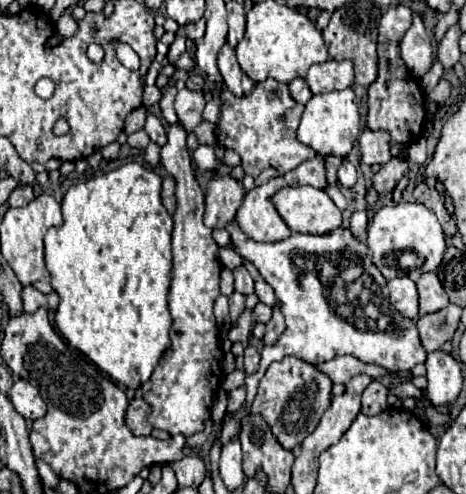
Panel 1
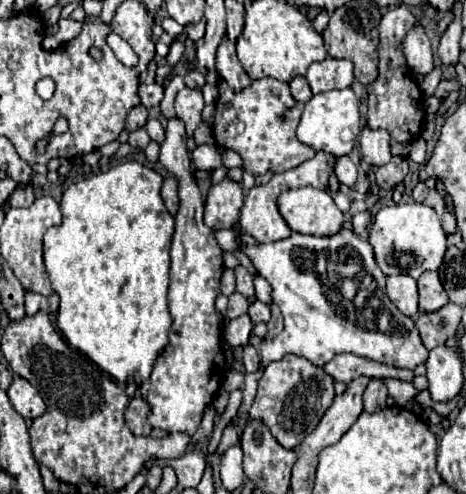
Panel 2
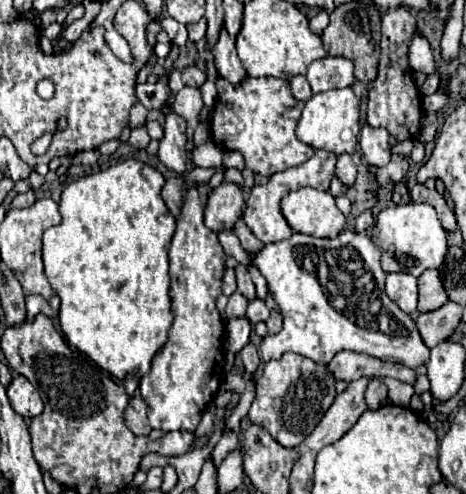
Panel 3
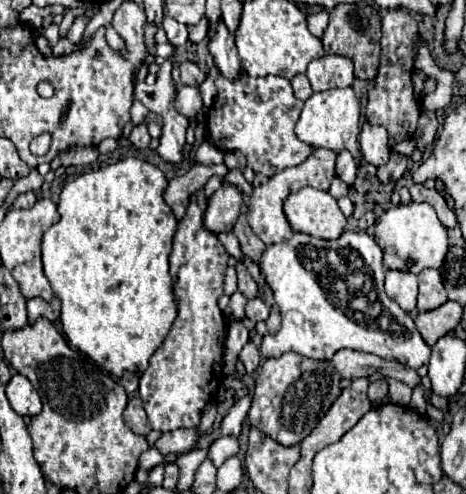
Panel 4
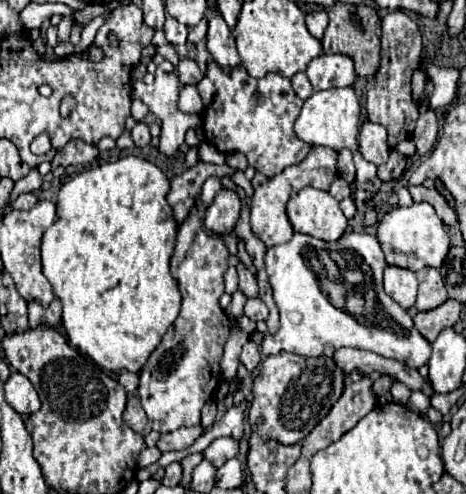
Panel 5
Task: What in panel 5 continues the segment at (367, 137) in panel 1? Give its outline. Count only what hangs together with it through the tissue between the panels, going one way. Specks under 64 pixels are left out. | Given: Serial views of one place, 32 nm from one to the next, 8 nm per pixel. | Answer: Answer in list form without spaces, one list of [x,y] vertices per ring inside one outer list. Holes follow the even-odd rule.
[[[364,122],[362,130],[358,134],[358,150],[364,160],[368,160],[376,166],[384,164],[388,160],[388,142],[386,142],[386,128],[380,124]]]

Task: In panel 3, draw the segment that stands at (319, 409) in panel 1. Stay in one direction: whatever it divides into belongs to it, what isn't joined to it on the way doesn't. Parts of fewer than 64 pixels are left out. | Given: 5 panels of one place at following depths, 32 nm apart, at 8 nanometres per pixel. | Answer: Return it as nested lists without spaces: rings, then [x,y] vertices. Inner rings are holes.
[[[284,354],[280,360],[264,364],[256,380],[256,398],[250,406],[248,418],[264,426],[274,440],[284,448],[296,448],[322,420],[336,398],[336,380],[326,366],[316,364],[298,354]]]

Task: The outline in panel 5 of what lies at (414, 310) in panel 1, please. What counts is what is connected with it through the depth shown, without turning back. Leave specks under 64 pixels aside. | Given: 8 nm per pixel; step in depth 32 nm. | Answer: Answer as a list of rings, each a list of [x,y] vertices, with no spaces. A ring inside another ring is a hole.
[[[386,266],[384,268],[384,290],[404,310],[410,310],[416,304],[416,292],[418,292],[416,274],[404,268]]]

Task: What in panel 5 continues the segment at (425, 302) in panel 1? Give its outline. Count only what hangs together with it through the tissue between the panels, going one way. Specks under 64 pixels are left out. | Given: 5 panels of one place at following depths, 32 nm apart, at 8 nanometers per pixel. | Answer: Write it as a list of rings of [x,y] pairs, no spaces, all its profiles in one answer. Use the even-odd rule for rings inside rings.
[[[422,268],[420,272],[416,272],[416,276],[420,282],[418,298],[416,298],[416,310],[418,312],[434,310],[448,300],[442,276],[436,268]]]

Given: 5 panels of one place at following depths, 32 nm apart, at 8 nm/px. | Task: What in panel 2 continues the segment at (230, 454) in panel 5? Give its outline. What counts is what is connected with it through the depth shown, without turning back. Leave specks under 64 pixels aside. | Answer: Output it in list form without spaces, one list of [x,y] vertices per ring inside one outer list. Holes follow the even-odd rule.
[[[230,422],[222,434],[222,440],[218,444],[218,454],[222,454],[230,444],[236,444],[238,442],[238,428],[234,422]]]

